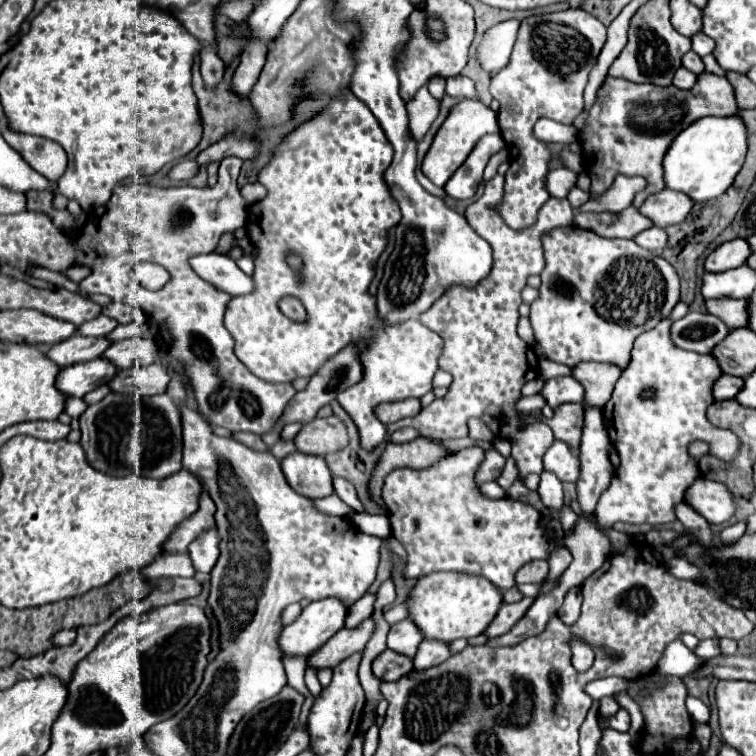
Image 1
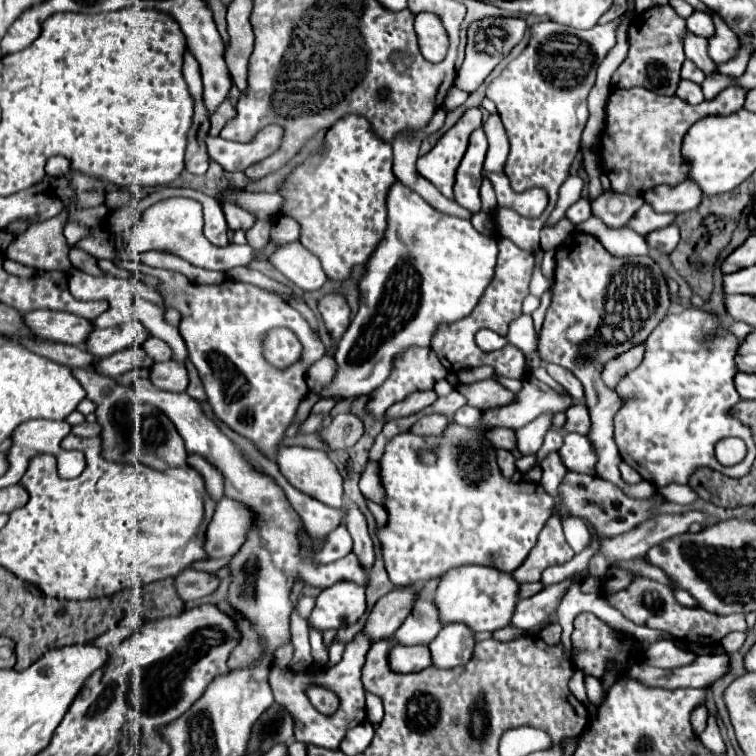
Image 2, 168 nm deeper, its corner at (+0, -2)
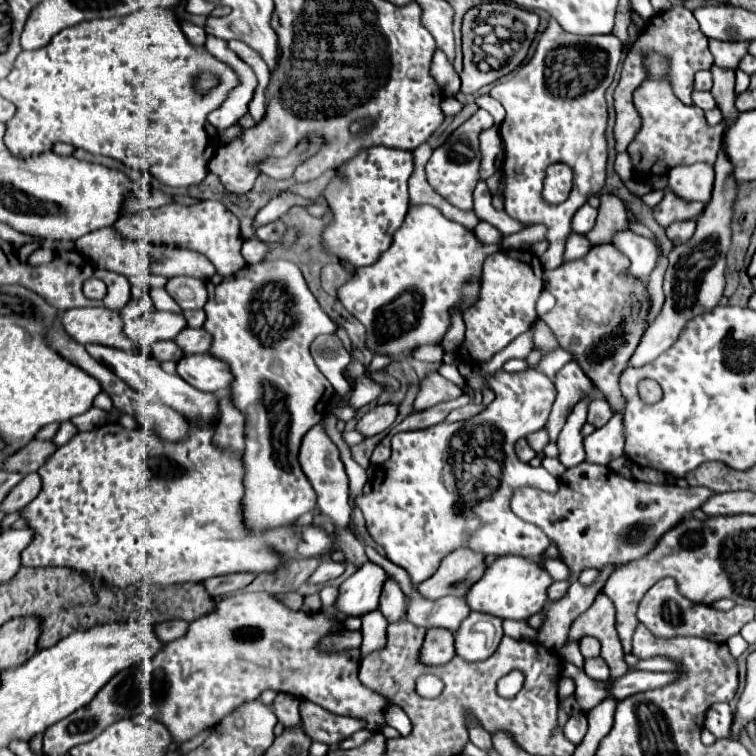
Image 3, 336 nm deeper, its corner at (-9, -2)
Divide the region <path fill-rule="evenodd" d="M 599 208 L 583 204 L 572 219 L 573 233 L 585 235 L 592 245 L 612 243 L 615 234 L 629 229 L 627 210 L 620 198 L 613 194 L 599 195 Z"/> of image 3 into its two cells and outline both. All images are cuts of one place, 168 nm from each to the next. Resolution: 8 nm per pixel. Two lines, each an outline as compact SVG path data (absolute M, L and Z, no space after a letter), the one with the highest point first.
M613 194L599 195L600 205L597 208L596 224L588 235L585 235L592 245L602 245L612 243L615 234L629 229L629 219L627 210L620 198Z
M583 204L576 211L572 219L571 228L573 233L588 235L588 232L594 228L597 219L597 209L594 209L590 204Z

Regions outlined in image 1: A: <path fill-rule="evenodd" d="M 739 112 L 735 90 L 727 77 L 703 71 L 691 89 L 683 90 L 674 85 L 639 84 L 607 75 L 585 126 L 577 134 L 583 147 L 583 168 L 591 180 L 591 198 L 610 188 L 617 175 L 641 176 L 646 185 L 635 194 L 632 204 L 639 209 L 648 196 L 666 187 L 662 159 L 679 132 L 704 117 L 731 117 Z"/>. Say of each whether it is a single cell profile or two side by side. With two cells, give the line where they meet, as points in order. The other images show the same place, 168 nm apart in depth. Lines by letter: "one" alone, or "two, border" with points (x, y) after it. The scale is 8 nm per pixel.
A: one

